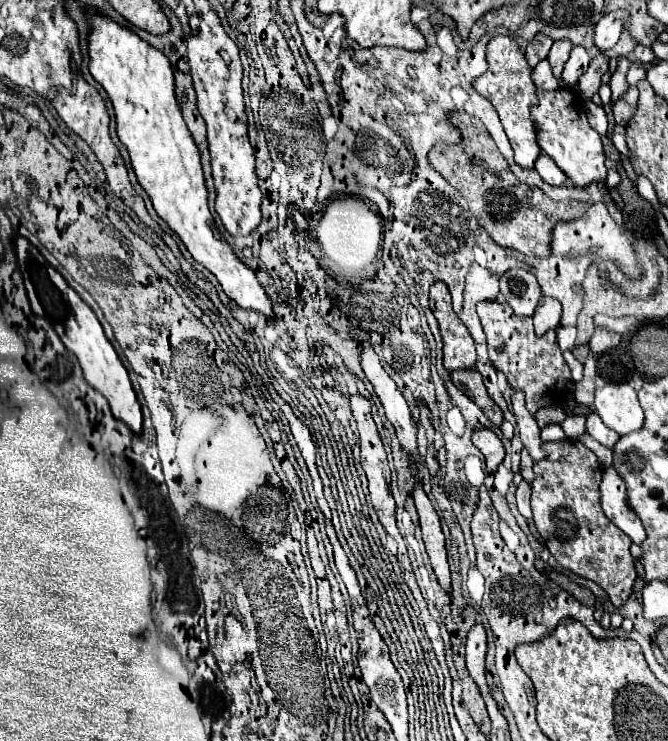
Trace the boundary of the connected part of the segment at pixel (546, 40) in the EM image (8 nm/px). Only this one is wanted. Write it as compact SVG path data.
M537 33L535 39L527 45L525 49L525 55L527 55L527 61L531 67L535 67L539 61L547 59L547 53L549 53L549 47L553 45L553 39L549 35L543 35L543 33Z

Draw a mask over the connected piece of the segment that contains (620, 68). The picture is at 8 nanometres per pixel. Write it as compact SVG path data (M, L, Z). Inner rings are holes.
M619 57L617 69L615 69L615 73L611 75L611 81L609 81L609 87L611 87L611 93L613 93L611 95L611 105L615 105L627 93L627 89L629 89L625 77L627 77L627 71L629 71L631 63L633 61L629 61L627 57Z

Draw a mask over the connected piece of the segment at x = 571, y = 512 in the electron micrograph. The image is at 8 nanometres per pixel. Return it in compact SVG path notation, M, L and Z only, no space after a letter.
M577 439L543 443L541 447L547 457L533 465L535 481L531 483L531 509L537 531L561 567L599 583L609 595L611 603L621 607L631 595L637 573L629 553L631 539L619 527L615 527L601 509L599 461L595 453Z

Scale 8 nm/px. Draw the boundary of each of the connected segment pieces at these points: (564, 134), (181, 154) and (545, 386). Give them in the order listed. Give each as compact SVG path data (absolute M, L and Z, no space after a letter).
M563 87L557 91L537 91L537 99L539 103L531 107L531 119L535 123L537 143L541 151L557 163L557 167L573 181L575 187L587 187L593 181L605 181L607 167L601 135L589 125L581 97Z
M91 9L87 17L93 27L89 35L89 71L113 103L119 141L127 147L131 167L149 195L153 209L179 235L191 257L217 277L229 299L245 309L273 317L271 301L259 285L253 269L239 261L229 243L219 235L207 207L199 151L175 101L171 63L161 51L147 45L133 31L101 17L97 11Z
M501 301L477 303L477 315L487 335L489 359L493 367L497 367L507 377L511 389L525 393L531 415L535 415L543 407L549 407L569 381L569 365L561 355L555 331L547 331L541 337L535 335L533 319L517 317L513 309Z

